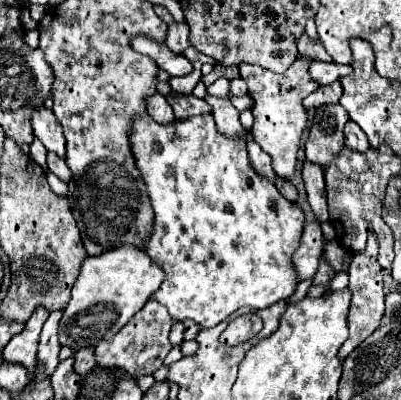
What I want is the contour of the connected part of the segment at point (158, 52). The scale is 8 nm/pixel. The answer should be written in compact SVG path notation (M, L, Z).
M137 36L131 42L131 46L133 46L135 52L153 58L157 62L157 66L161 70L169 72L171 76L187 76L193 70L193 64L185 56L167 50L165 44L157 44L157 42L153 42L153 40L145 38L145 36Z

